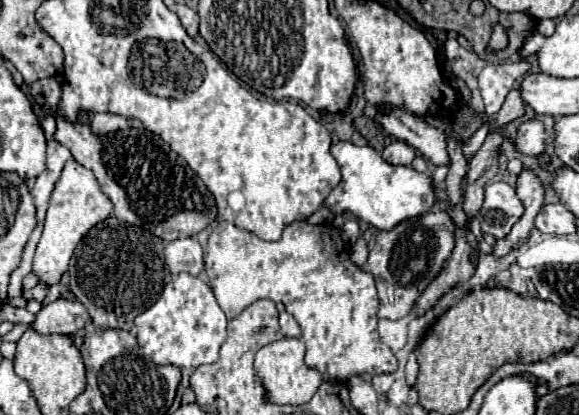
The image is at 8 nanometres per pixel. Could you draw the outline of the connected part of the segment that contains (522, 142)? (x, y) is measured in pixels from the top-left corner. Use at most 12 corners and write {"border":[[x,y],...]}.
{"border":[[539,120],[519,126],[515,150],[537,156],[545,148],[547,134]]}

